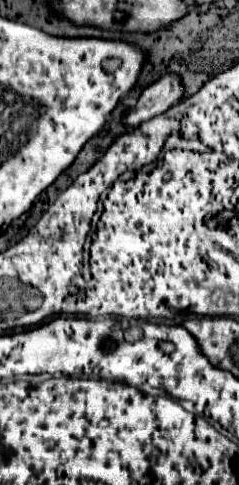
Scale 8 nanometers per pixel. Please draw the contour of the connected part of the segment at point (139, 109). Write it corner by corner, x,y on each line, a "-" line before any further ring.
163,75
163,79
151,83
147,89
143,89
137,105
129,109
125,117
125,125
137,127
139,123
153,119
165,113
167,109
171,109
173,105
177,105
179,101
183,101
185,91
181,85
183,83
179,83
177,75

